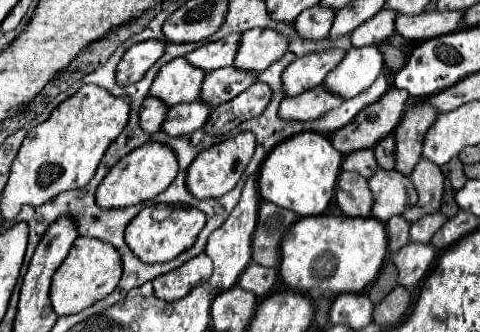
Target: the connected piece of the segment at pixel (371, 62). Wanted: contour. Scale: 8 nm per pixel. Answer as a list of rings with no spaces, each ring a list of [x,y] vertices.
[[[376,44],[350,48],[344,60],[326,76],[324,84],[332,92],[348,100],[364,92],[378,78],[382,68],[384,68],[384,56]]]

